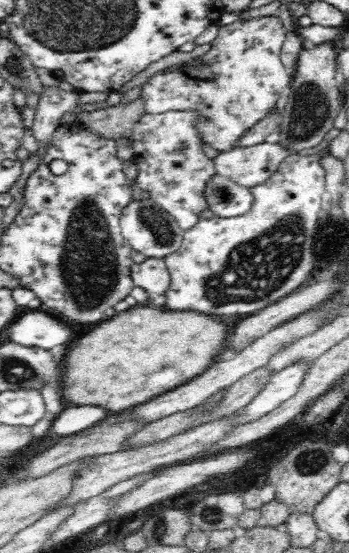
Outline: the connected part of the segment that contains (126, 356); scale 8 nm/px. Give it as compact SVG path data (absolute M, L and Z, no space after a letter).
M149 303L141 308L121 312L119 316L93 328L77 342L77 346L71 346L65 358L63 398L73 404L99 404L109 408L112 413L137 408L157 395L169 392L177 386L181 387L183 382L188 383L208 370L215 362L213 356L227 350L227 332L231 330L225 326L225 322L201 312L175 310L171 314L171 310L167 308L149 308Z

